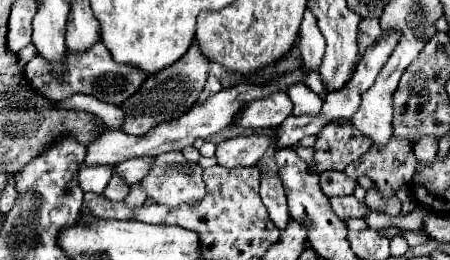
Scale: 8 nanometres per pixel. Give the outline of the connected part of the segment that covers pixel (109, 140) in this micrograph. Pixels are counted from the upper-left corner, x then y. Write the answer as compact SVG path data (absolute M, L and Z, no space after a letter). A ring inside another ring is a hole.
M297 68L289 74L283 74L283 76L277 76L273 82L269 82L267 86L253 86L253 84L239 84L235 88L227 88L227 90L221 90L219 94L211 96L205 104L195 104L187 114L183 114L181 118L177 120L171 120L171 122L163 122L159 126L155 126L153 130L149 130L147 134L143 136L129 136L129 134L123 134L121 130L105 130L97 140L93 140L89 146L87 146L87 154L81 162L81 168L85 166L101 166L101 164L109 164L109 166L117 166L119 162L125 162L129 158L137 158L137 156L157 156L157 154L163 154L163 152L173 152L173 150L181 150L185 146L191 146L197 138L209 138L213 136L215 132L223 130L225 126L231 124L235 112L241 110L243 102L251 102L255 98L265 98L277 90L287 90L287 86L295 84L295 82L303 82L303 68Z

